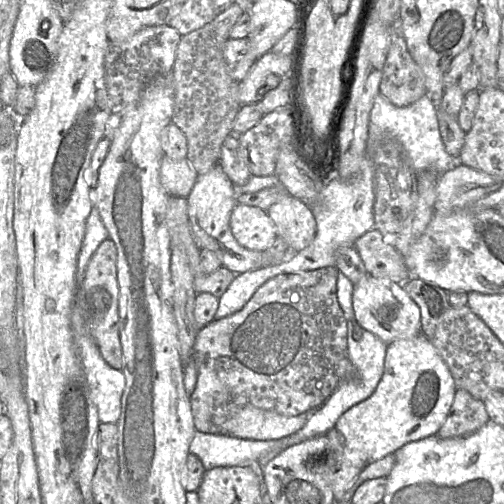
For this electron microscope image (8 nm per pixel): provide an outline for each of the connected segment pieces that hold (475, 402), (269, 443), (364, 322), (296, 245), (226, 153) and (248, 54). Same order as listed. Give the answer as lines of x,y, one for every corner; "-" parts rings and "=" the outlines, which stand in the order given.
457,388
447,417
436,435
442,439
466,437
489,420
484,403
468,391
=
195,431
189,445
189,453
196,455
202,462
205,470
215,467
249,466
261,477
262,466
258,464
258,459
264,453
274,449
274,444
278,439
254,440
243,439
227,434
210,434
=
368,274
353,286
352,304
358,324
387,345
421,333
420,309
406,293
403,284
=
287,195
273,204
267,212
276,228
276,235
282,237
290,249
302,251
313,241
317,223
311,207
304,200
=
229,134
220,146
219,164
235,186
244,185
252,176
250,170
239,156
238,135
=
248,37
229,38
223,47
223,57
228,74
236,82
240,82
248,74
257,60

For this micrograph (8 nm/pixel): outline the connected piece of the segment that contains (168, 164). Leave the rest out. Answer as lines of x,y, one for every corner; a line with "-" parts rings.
167,155
163,156
160,182
170,195
188,197
198,176
186,158
173,160

